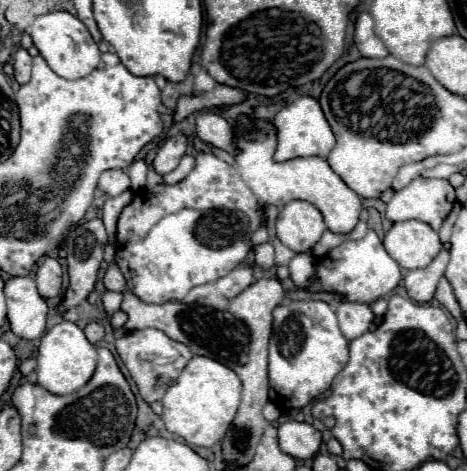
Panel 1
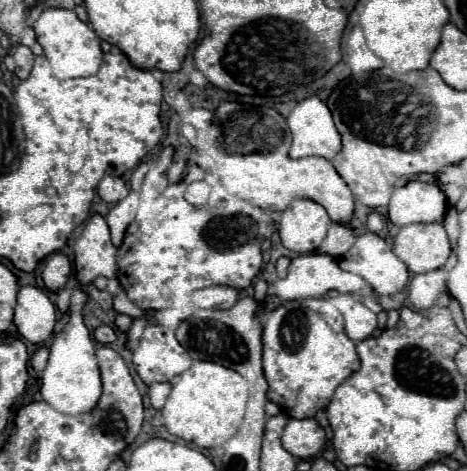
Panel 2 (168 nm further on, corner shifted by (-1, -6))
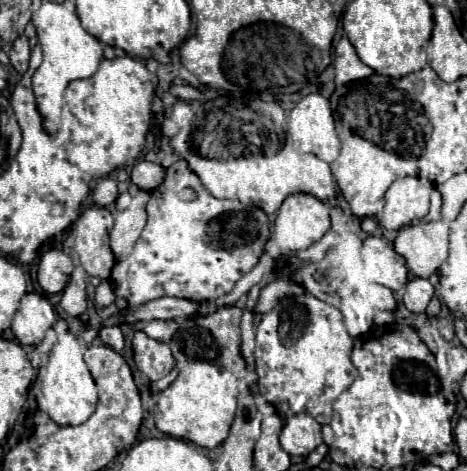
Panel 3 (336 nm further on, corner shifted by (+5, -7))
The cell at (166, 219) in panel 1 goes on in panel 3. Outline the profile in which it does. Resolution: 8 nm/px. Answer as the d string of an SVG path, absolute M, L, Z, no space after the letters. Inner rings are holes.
M176 161L166 169L164 183L158 191L160 203L158 207L152 207L152 201L148 203L148 223L132 253L112 269L110 283L114 293L126 299L130 307L164 295L190 299L194 303L214 301L226 295L234 283L258 263L270 235L268 215L260 207L208 195L184 161ZM182 187L190 187L196 197L192 201L170 201L170 205L166 201L160 205L164 193L174 195L182 191ZM224 233L230 233L230 245L226 243L228 239L222 239Z

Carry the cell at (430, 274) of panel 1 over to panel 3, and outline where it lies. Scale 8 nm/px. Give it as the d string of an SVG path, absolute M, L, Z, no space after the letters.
M410 279L406 283L406 293L402 297L402 303L412 313L424 313L432 297L434 297L434 289L428 279Z

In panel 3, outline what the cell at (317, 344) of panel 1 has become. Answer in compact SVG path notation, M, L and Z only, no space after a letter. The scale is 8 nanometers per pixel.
M308 293L282 299L256 325L254 359L260 395L286 417L308 413L320 425L330 423L334 401L358 375L350 361L352 345L354 339L348 335L340 311L332 305Z

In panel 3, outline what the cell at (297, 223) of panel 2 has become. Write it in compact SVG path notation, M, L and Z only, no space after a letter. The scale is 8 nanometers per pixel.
M292 193L276 213L274 241L290 251L308 249L330 229L328 205L308 193Z

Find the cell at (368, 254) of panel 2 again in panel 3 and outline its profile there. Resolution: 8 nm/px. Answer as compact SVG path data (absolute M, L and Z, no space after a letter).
M370 235L362 245L364 275L372 283L380 283L392 291L398 291L408 283L406 259L394 251L394 245L382 237Z

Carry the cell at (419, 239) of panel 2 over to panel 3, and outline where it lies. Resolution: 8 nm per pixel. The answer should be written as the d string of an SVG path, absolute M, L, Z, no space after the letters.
M418 221L400 229L394 249L406 259L414 277L430 277L448 257L448 221Z

